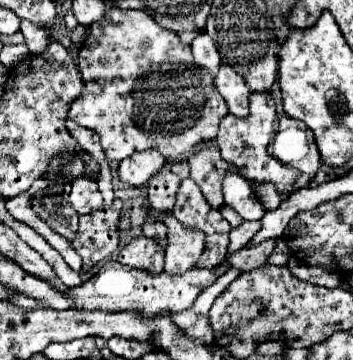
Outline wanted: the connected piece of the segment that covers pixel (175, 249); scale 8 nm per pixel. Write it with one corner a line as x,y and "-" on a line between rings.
172,213
166,217
164,225
168,227
168,249
164,253
166,259
164,271
170,275
178,275
192,269
198,257
202,255
206,235
184,227
174,219

